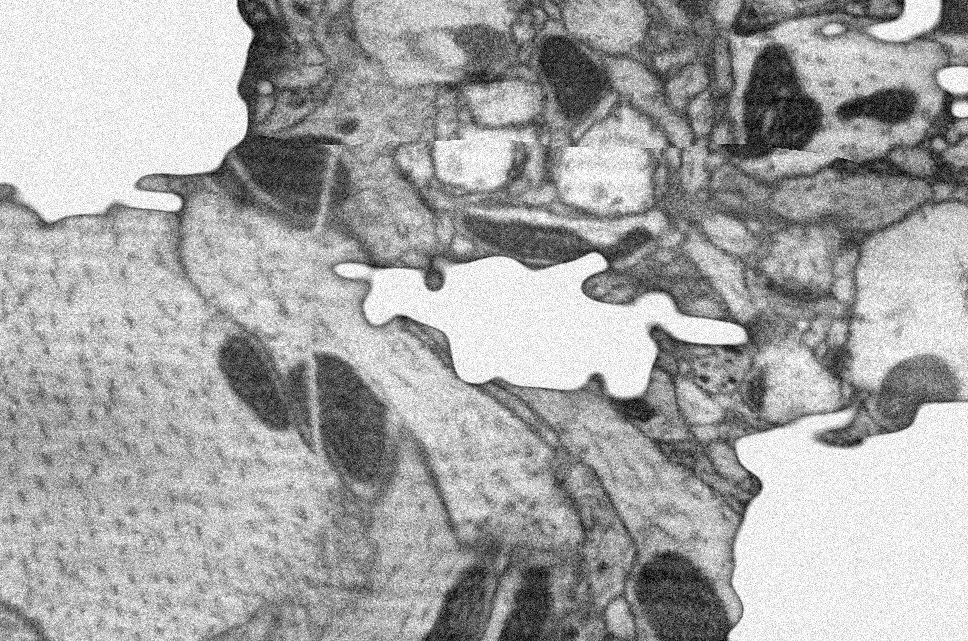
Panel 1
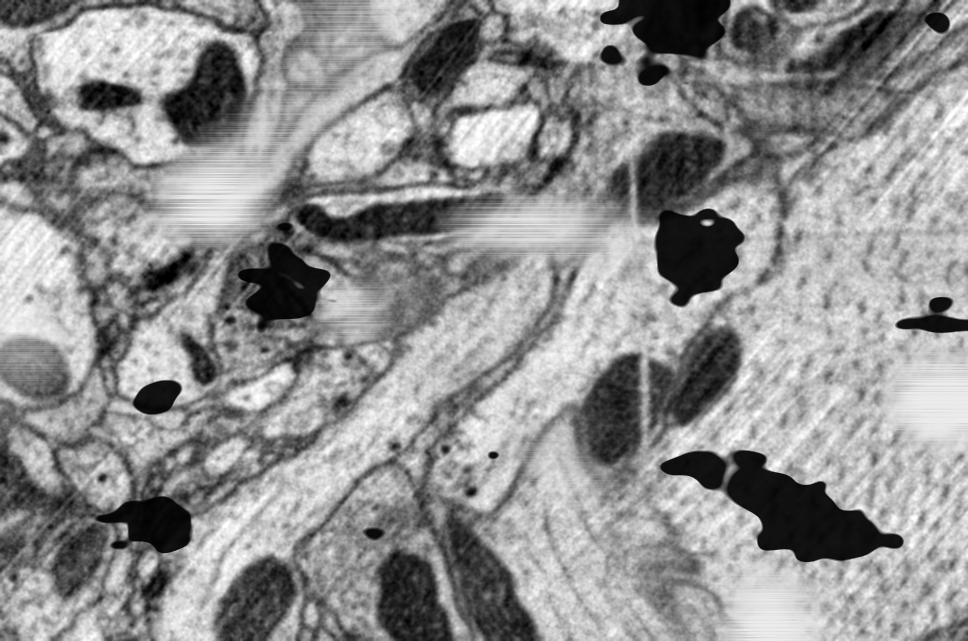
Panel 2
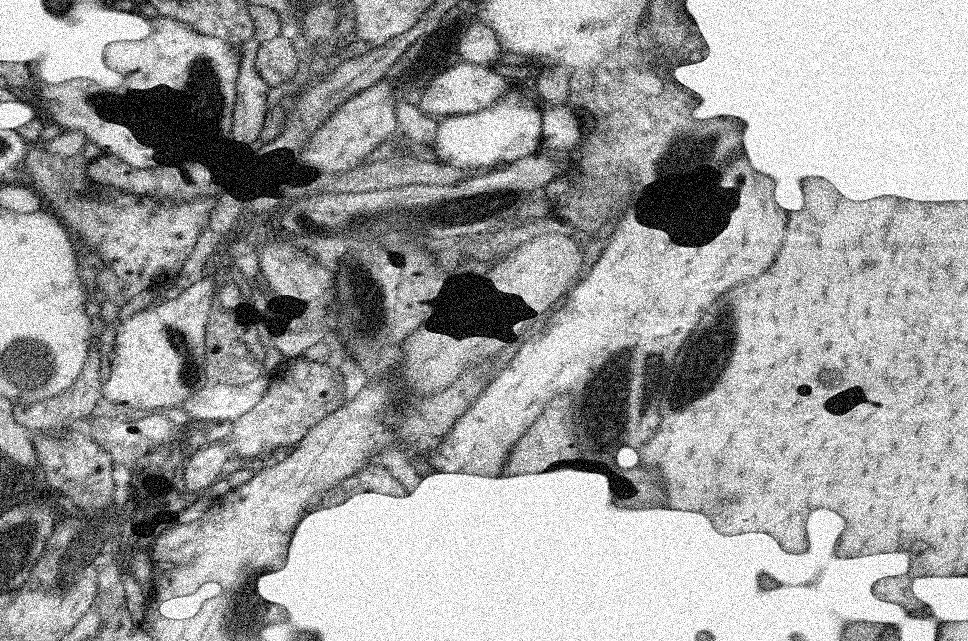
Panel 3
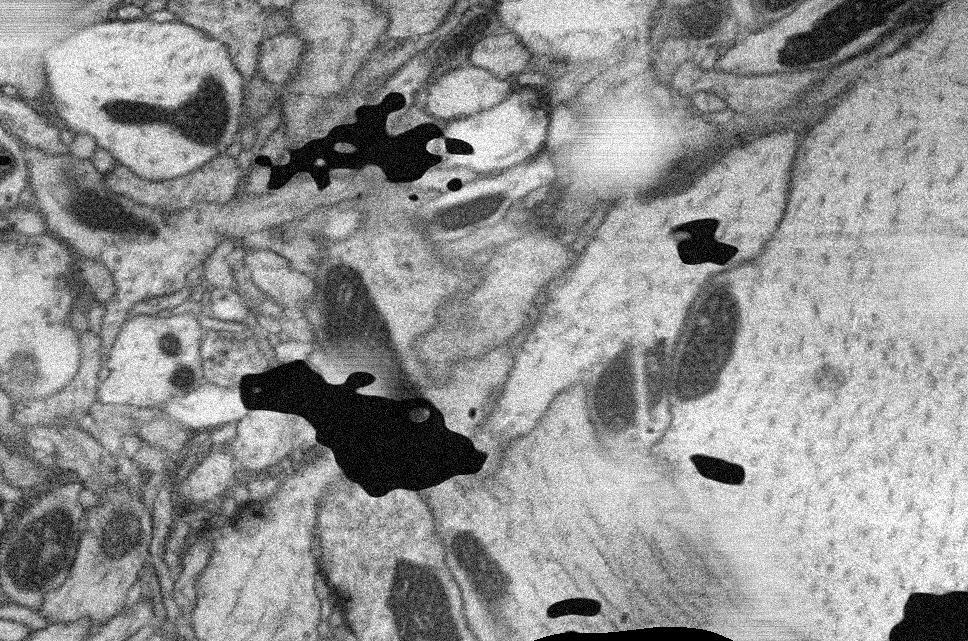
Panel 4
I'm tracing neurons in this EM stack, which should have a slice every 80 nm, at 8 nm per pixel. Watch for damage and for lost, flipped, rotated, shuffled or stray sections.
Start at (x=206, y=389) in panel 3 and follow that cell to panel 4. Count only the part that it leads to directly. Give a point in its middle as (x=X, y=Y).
(x=210, y=406)

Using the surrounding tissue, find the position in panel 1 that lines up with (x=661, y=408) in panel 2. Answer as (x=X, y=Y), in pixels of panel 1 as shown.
(x=298, y=406)

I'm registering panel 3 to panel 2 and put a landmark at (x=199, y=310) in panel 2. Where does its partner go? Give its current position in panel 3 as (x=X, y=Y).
(x=195, y=312)

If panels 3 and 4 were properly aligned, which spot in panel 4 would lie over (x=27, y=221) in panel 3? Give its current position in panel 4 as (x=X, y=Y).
(x=37, y=242)

